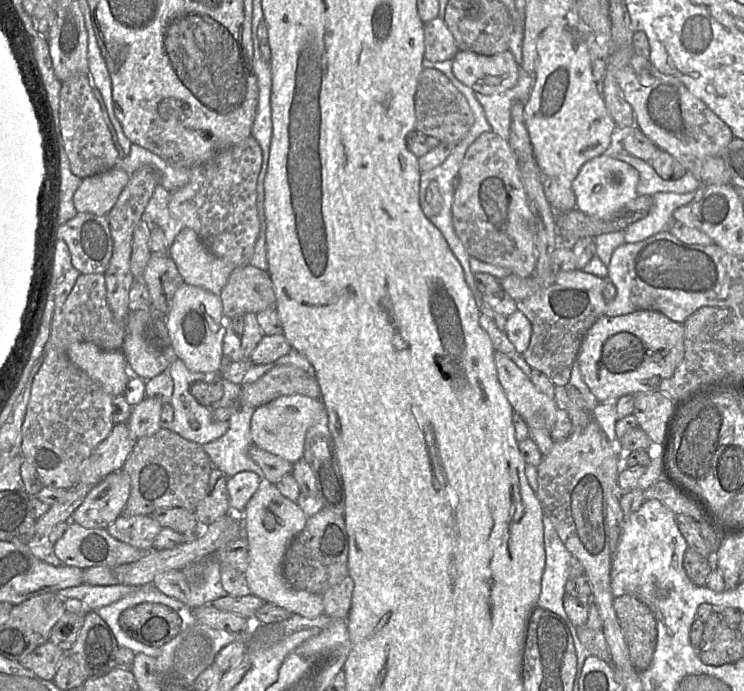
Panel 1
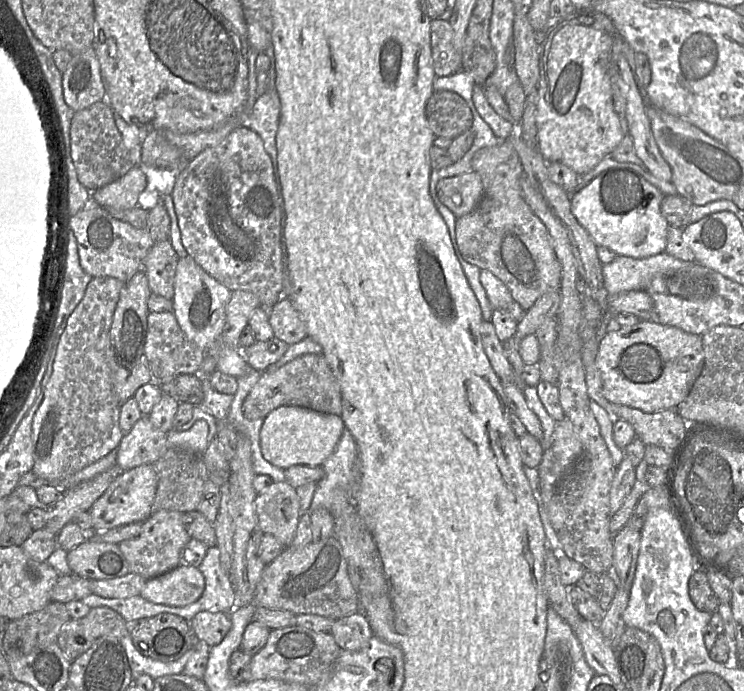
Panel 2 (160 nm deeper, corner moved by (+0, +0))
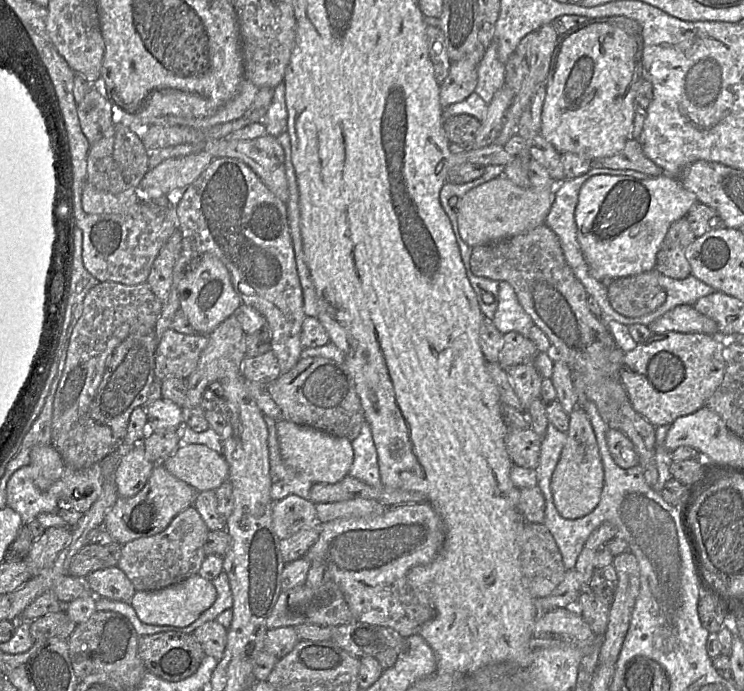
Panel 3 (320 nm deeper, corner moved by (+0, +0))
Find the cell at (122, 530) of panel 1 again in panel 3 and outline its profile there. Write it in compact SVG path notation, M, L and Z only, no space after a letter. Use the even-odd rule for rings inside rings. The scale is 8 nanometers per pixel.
M194 505L180 512L162 532L138 538L122 546L117 566L126 574L136 591L154 591L198 574L206 557L204 544L209 529Z

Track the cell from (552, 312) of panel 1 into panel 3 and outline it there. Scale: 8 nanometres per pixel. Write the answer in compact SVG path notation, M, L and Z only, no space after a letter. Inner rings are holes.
M678 305L647 326L654 334L669 331L703 333L720 337L717 323L691 305Z

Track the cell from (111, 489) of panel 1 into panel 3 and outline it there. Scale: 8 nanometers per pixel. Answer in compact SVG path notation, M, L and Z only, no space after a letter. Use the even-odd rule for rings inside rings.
M163 464L154 465L143 489L131 498L118 497L106 514L103 527L115 541L124 545L138 538L164 531L180 512L194 505L198 491L170 473Z

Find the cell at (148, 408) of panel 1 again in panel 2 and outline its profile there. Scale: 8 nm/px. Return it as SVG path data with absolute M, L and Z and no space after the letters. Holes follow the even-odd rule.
M142 416L132 429L123 435L117 449L116 466L121 471L127 471L141 465L153 464L166 450L167 434L154 427L149 416Z

